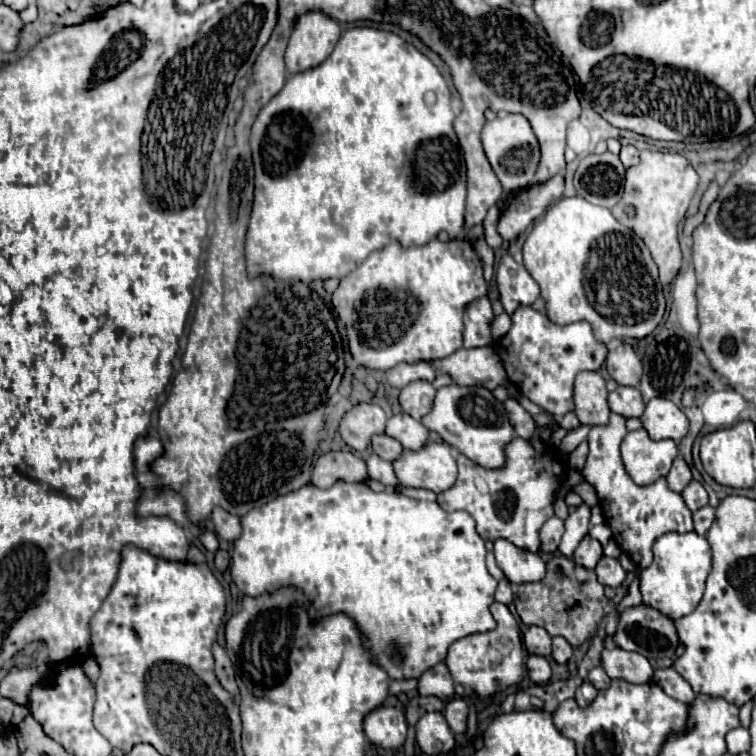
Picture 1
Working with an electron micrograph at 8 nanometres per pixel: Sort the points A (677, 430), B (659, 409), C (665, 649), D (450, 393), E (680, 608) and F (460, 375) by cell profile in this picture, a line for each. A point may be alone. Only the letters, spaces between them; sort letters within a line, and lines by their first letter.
A B
C
D
E
F

